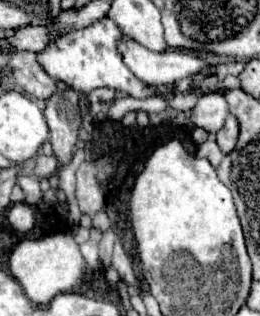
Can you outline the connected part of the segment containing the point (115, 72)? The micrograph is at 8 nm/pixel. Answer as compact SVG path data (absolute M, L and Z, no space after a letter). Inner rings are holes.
M103 18L85 30L75 30L75 32L61 36L59 40L55 40L53 44L49 44L45 50L41 50L37 54L37 62L53 80L65 82L67 86L73 86L77 92L83 92L83 94L89 94L91 90L101 88L101 86L113 88L117 92L127 92L133 98L155 96L157 90L163 96L171 96L173 92L203 92L203 90L217 90L217 88L221 88L221 90L239 88L239 80L235 76L227 76L223 82L219 82L217 76L209 76L203 80L203 84L197 90L191 86L191 78L183 78L183 80L179 80L175 84L167 84L167 86L149 86L149 84L141 82L139 78L135 78L135 74L123 64L121 56L117 54L119 36L121 36L119 26L111 18Z

